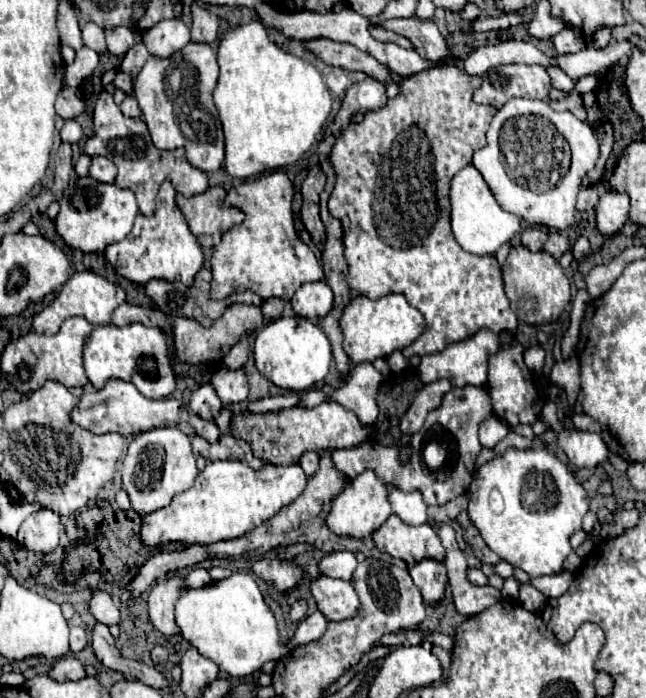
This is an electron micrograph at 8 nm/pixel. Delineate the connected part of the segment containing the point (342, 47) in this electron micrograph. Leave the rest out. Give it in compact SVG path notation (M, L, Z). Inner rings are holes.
M312 39L312 41L302 41L302 45L314 53L318 59L322 59L328 65L334 67L342 67L342 69L356 69L356 71L364 71L366 75L380 79L382 83L388 85L390 81L390 71L378 63L372 55L362 53L360 49L356 49L354 45L348 43L338 43L332 39Z

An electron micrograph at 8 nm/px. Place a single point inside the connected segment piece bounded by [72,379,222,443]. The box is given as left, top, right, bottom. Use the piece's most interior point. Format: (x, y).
(120, 407)

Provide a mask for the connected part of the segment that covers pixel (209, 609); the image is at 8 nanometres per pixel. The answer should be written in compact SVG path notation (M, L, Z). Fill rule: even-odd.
M232 573L200 589L186 589L176 603L176 625L184 641L212 659L230 677L246 677L268 661L282 659L290 649L280 643L278 623L252 575Z

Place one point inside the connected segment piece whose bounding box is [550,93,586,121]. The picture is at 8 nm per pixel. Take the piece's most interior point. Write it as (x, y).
(573, 103)

